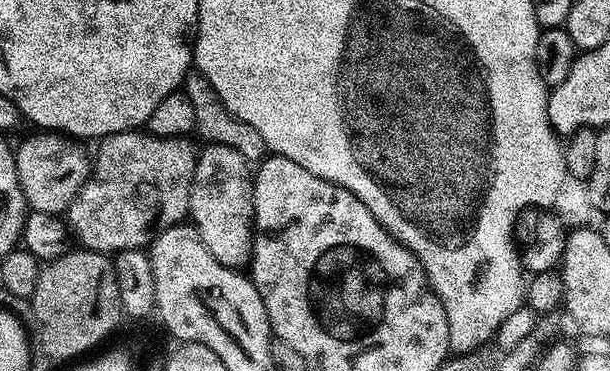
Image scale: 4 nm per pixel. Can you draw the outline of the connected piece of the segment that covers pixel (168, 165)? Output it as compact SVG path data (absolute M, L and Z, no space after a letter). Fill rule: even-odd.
M127 129L124 133L112 133L109 137L102 137L99 138L98 144L100 145L96 149L96 157L94 153L94 160L91 162L90 165L90 172L88 177L84 180L84 185L80 188L78 191L78 195L71 201L71 203L68 205L68 208L66 210L66 225L67 228L70 230L71 236L74 238L74 236L77 237L78 240L81 241L83 248L85 250L91 251L93 253L103 253L105 255L115 255L117 253L121 253L124 249L144 249L145 246L149 244L153 240L154 234L162 229L169 229L171 225L179 225L181 222L185 220L189 216L188 211L188 204L190 203L190 187L192 186L192 176L194 175L194 167L196 166L196 155L197 150L195 148L192 149L191 140L182 138L182 137L155 137L152 133L147 131L137 131L134 129Z

